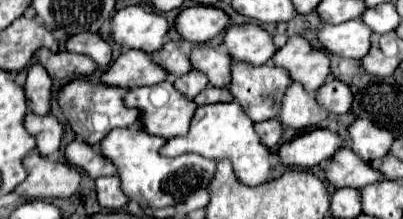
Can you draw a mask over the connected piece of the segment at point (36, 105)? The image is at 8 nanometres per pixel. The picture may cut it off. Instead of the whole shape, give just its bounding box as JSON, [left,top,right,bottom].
[24,64,52,116]

